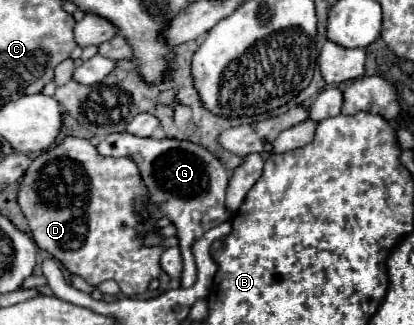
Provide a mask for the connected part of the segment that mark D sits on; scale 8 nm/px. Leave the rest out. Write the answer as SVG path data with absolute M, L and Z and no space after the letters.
M64 137L62 143L38 155L22 177L18 189L18 205L40 249L48 251L70 273L84 277L86 283L94 287L106 279L114 279L120 285L120 291L128 297L144 293L148 283L158 279L162 273L160 255L164 247L144 247L144 239L136 233L136 209L142 209L146 197L146 185L142 183L138 167L132 159L102 157L90 141L80 137Z

